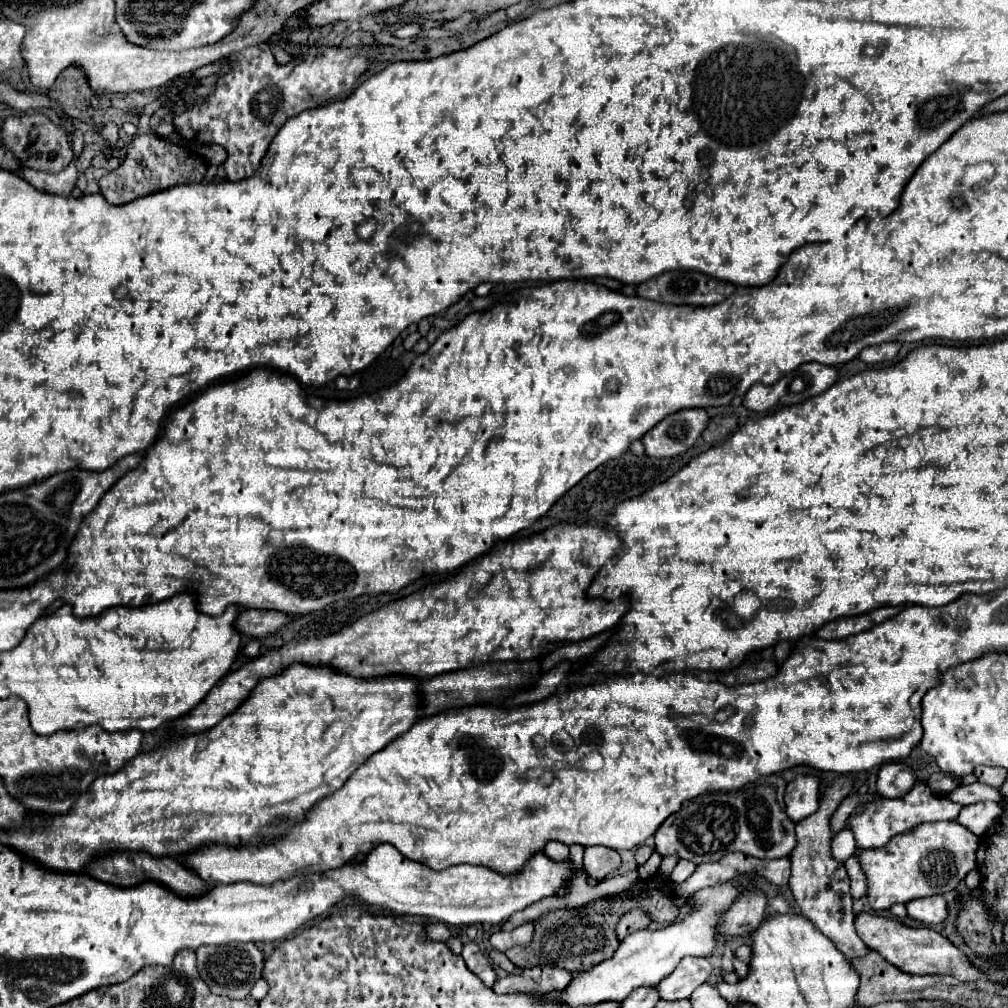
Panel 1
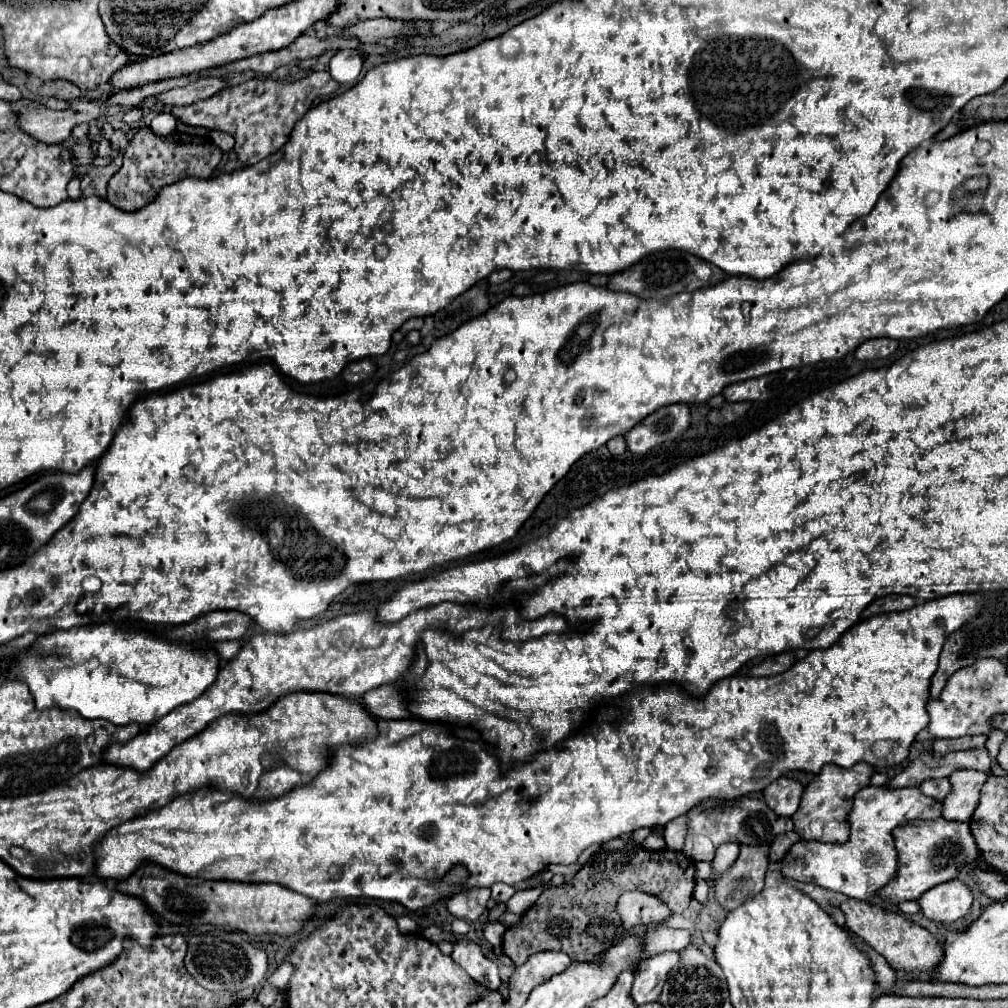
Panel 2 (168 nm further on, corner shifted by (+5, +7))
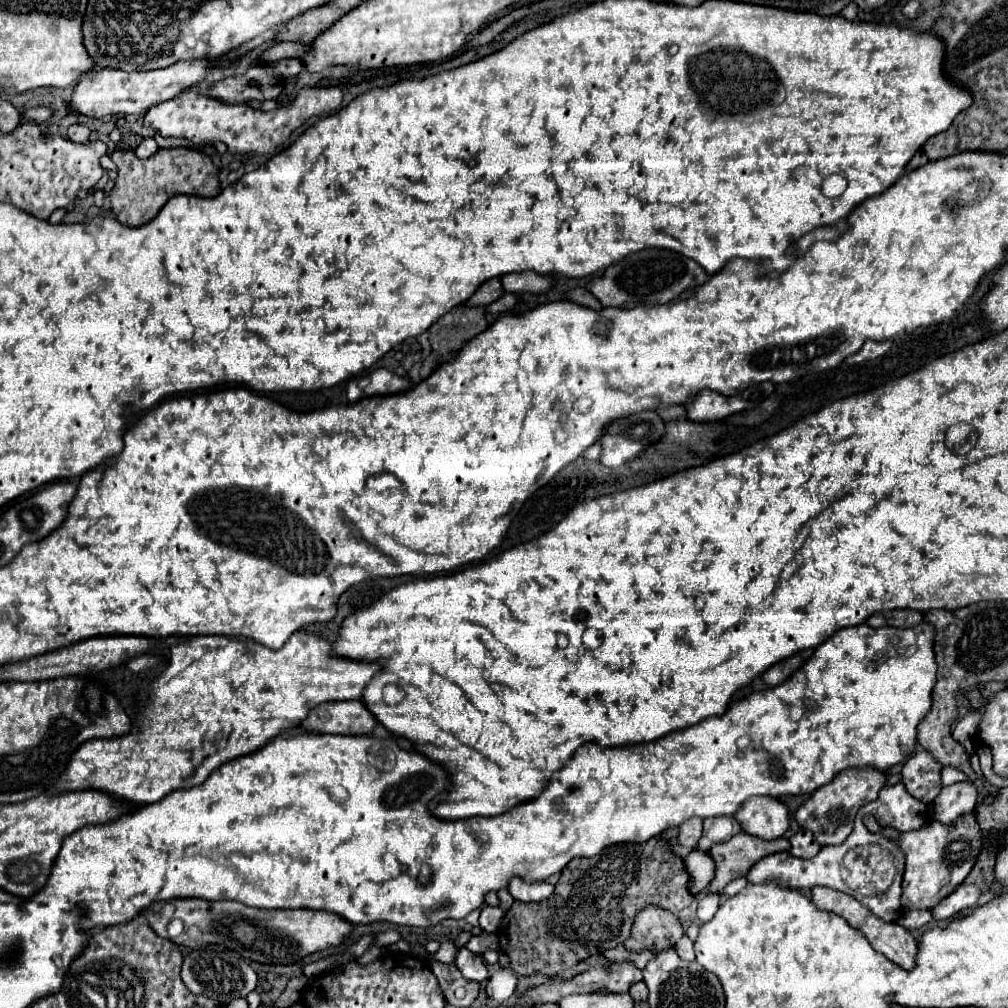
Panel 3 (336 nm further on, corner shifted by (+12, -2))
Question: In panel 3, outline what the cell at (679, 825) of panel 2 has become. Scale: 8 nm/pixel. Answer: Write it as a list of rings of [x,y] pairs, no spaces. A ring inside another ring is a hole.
[[[688,819],[686,823],[682,823],[682,825],[678,827],[678,837],[676,837],[676,841],[678,841],[680,845],[692,849],[692,847],[696,845],[696,841],[700,839],[700,835],[702,835],[702,819]]]

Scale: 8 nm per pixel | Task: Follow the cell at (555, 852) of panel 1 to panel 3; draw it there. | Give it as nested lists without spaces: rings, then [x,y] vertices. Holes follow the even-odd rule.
[[[484,905],[480,913],[480,927],[486,932],[497,933],[504,914],[499,907]]]

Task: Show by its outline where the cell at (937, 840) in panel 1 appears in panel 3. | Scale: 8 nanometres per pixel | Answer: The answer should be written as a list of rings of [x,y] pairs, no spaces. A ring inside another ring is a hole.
[[[974,813],[962,815],[952,825],[942,825],[938,821],[930,821],[916,831],[899,833],[896,829],[881,826],[875,817],[867,815],[864,824],[871,832],[881,832],[894,840],[906,857],[906,869],[902,879],[902,909],[932,909],[946,895],[950,895],[970,873],[976,857],[982,849],[982,835],[976,823]]]

